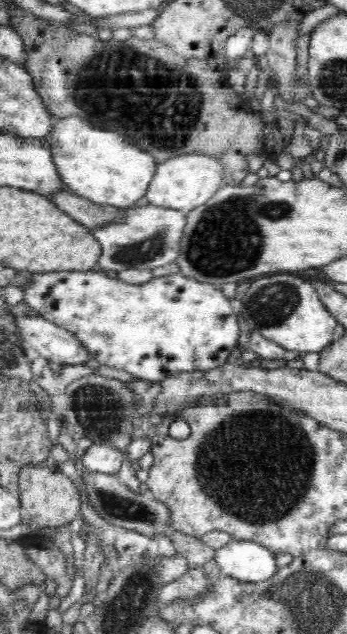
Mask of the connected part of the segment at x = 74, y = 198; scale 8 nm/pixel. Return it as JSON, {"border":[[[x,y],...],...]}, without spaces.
{"border":[[[69,190],[57,192],[57,194],[51,194],[47,197],[55,206],[59,207],[59,210],[66,211],[71,218],[74,218],[76,222],[89,228],[89,230],[103,226],[107,222],[113,222],[113,219],[122,219],[122,210],[125,209],[95,203],[73,194]]]}

